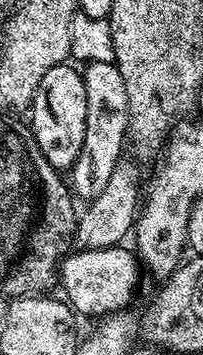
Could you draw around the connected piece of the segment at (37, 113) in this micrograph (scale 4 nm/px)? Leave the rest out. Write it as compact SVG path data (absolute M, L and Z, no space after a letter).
M70 63L53 66L53 70L41 78L41 86L37 86L29 105L30 135L34 136L41 154L60 170L69 170L75 165L85 142L85 82L82 71L71 67Z

